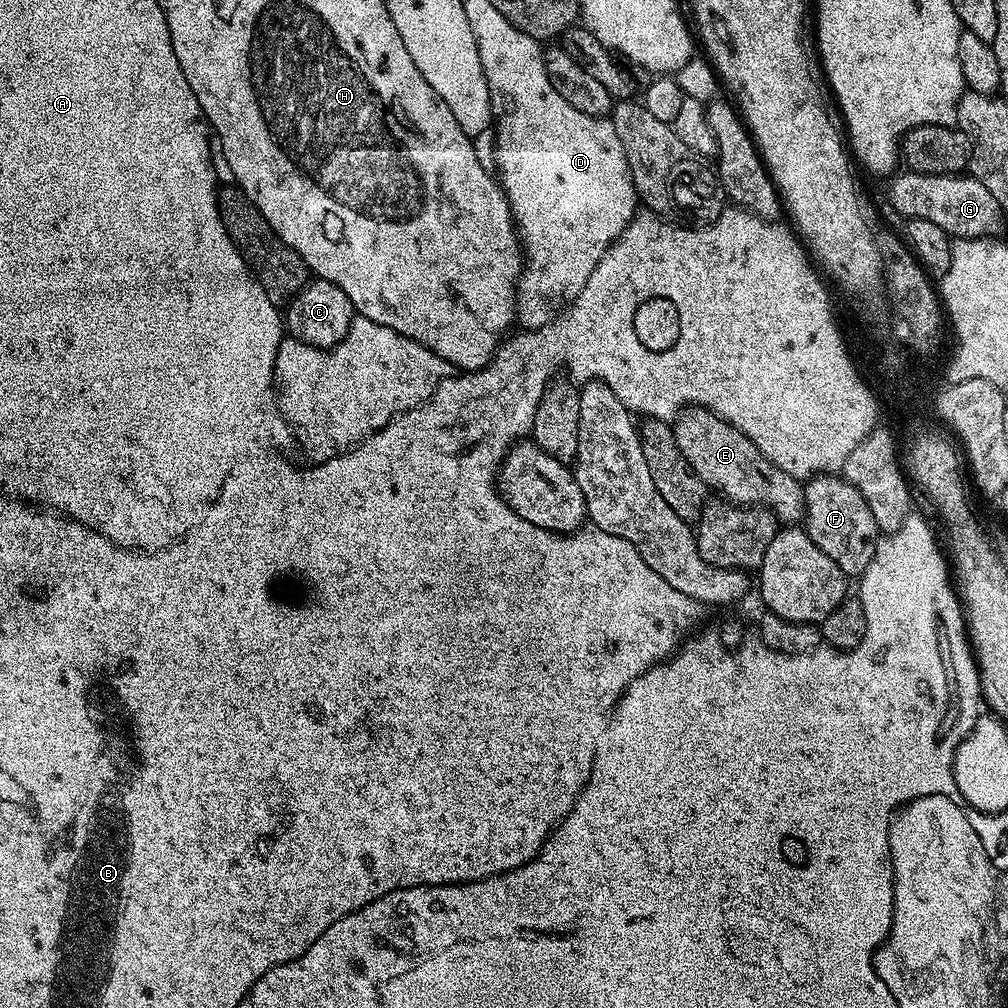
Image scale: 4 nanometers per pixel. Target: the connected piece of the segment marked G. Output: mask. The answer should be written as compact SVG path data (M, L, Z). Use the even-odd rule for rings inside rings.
M911 170L902 172L891 177L892 185L888 188L888 200L898 215L908 220L926 218L934 222L934 226L942 226L942 230L956 240L982 240L1005 235L1006 213L1000 209L983 179L976 177L975 180L969 174L931 176Z

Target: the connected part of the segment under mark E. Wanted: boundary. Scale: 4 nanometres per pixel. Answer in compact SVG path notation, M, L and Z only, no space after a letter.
M689 407L676 417L672 433L678 442L678 450L682 450L682 458L690 462L694 474L698 474L705 488L714 492L718 491L715 493L718 493L725 501L736 506L766 508L784 526L792 526L805 519L804 484L795 480L790 474L786 474L786 470L778 470L778 466L774 466L774 462L770 462L766 454L758 450L758 446L754 446L749 436L739 432L732 424L726 423L716 413L708 412L705 408Z

